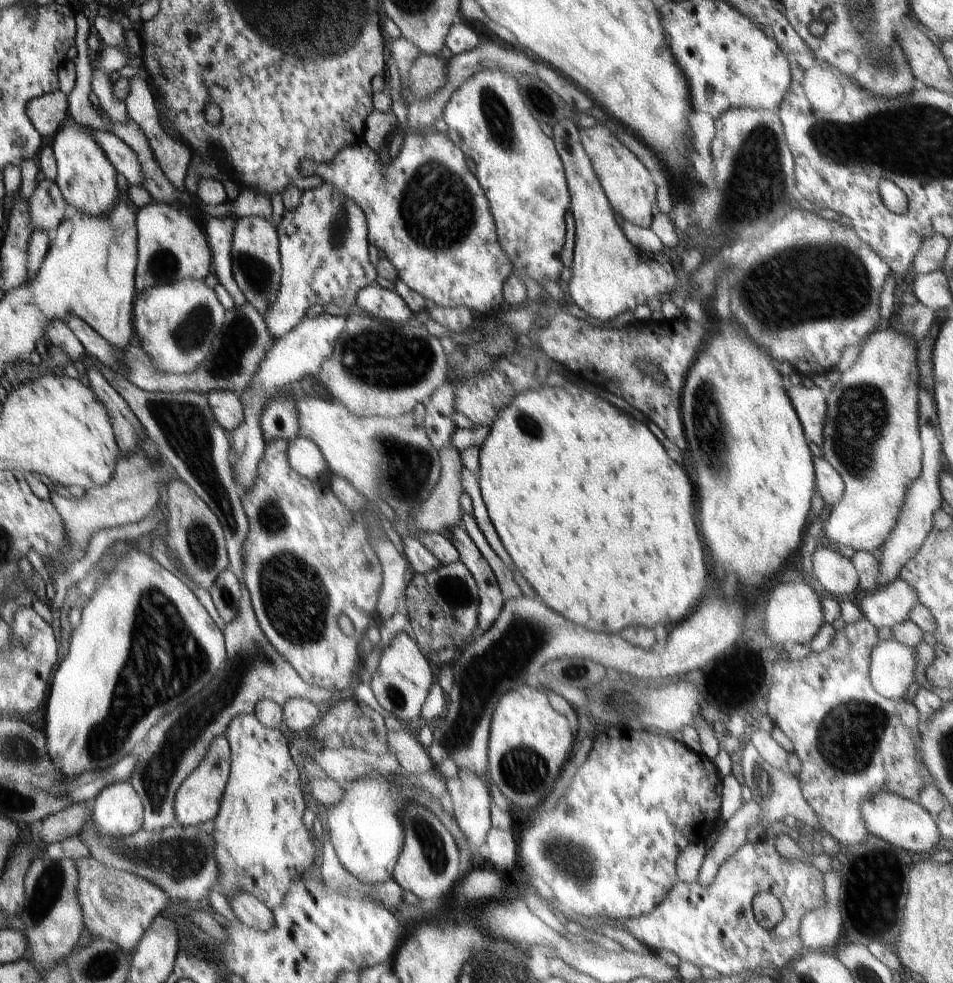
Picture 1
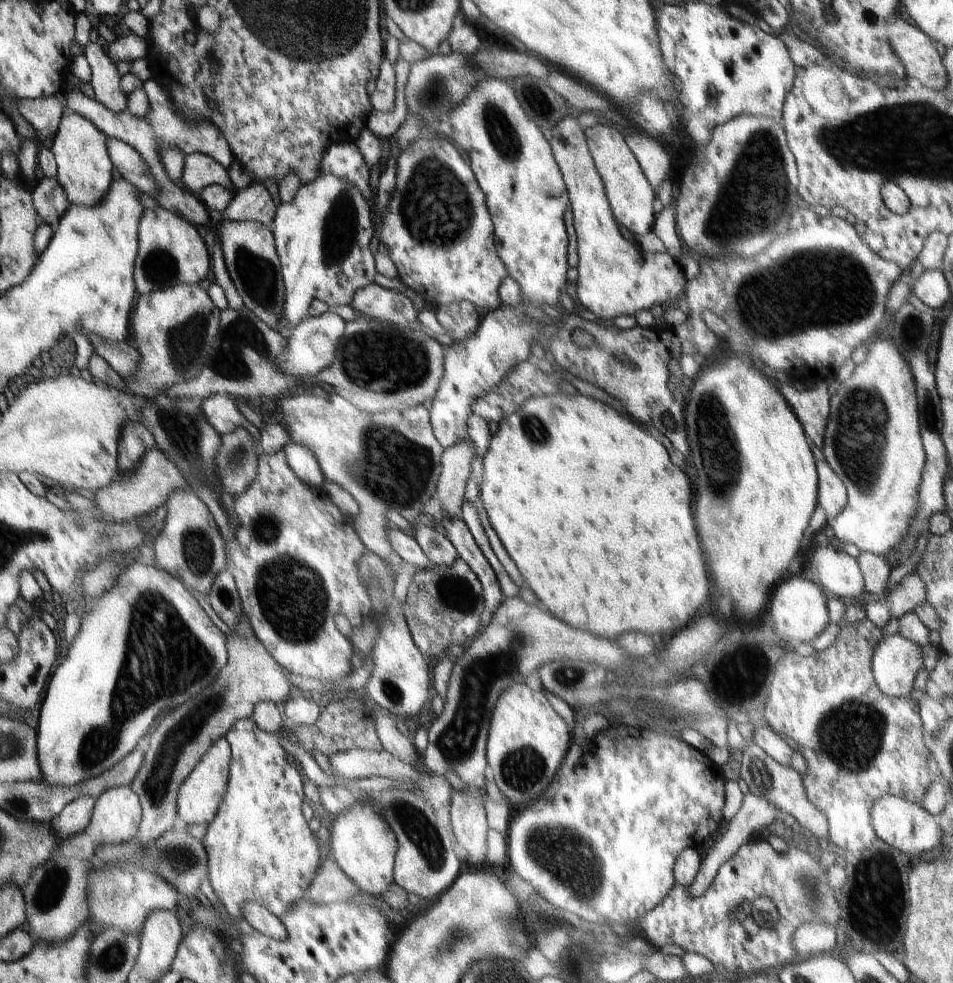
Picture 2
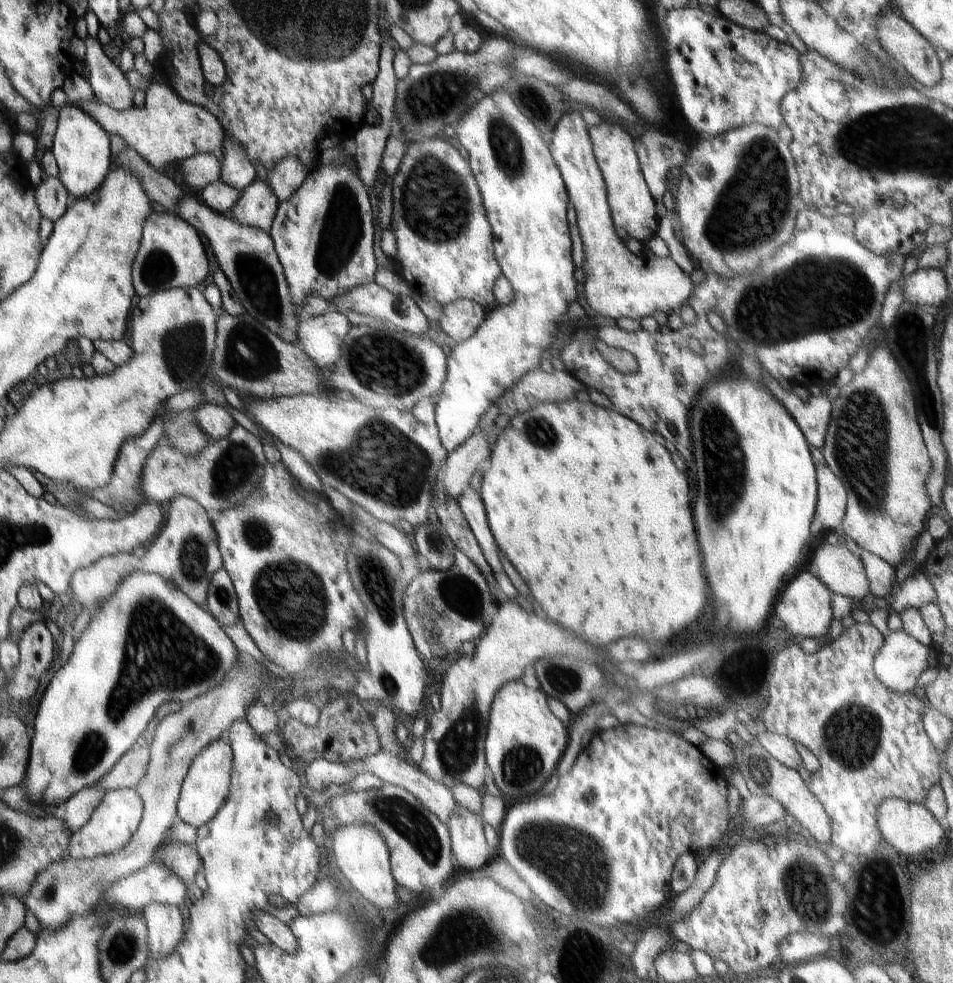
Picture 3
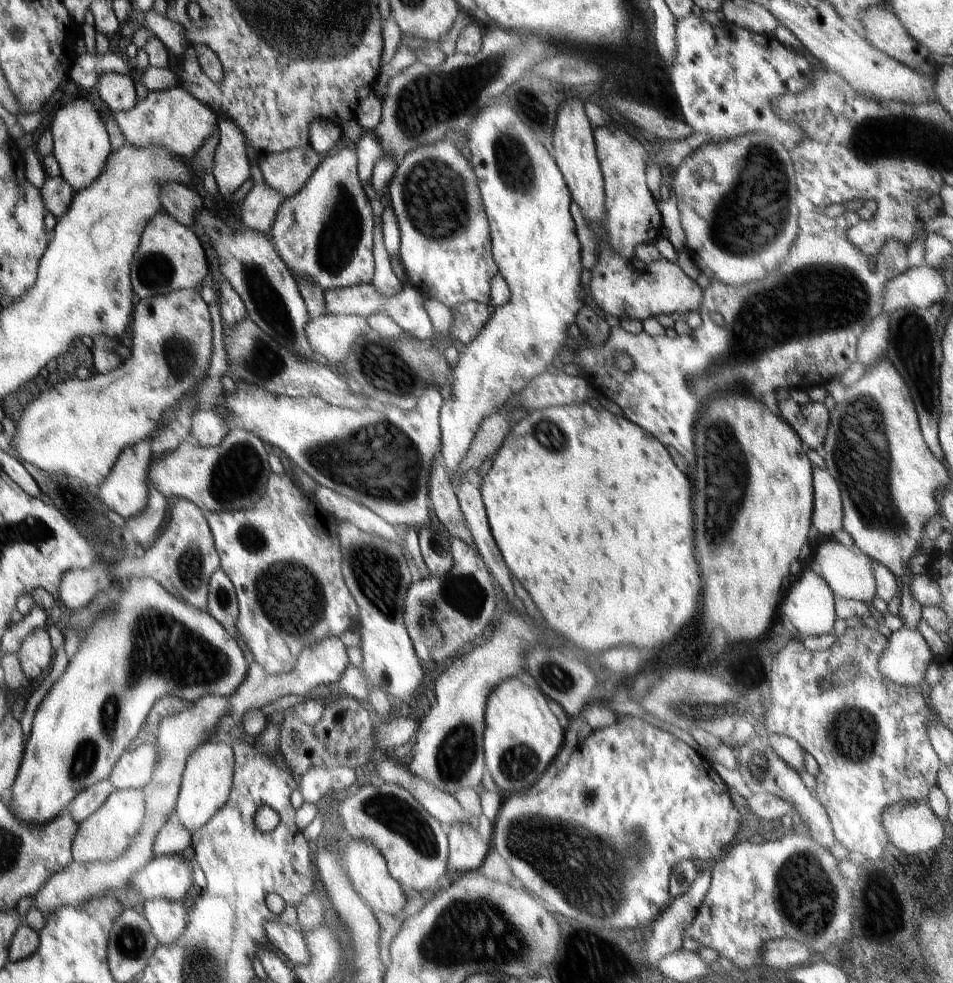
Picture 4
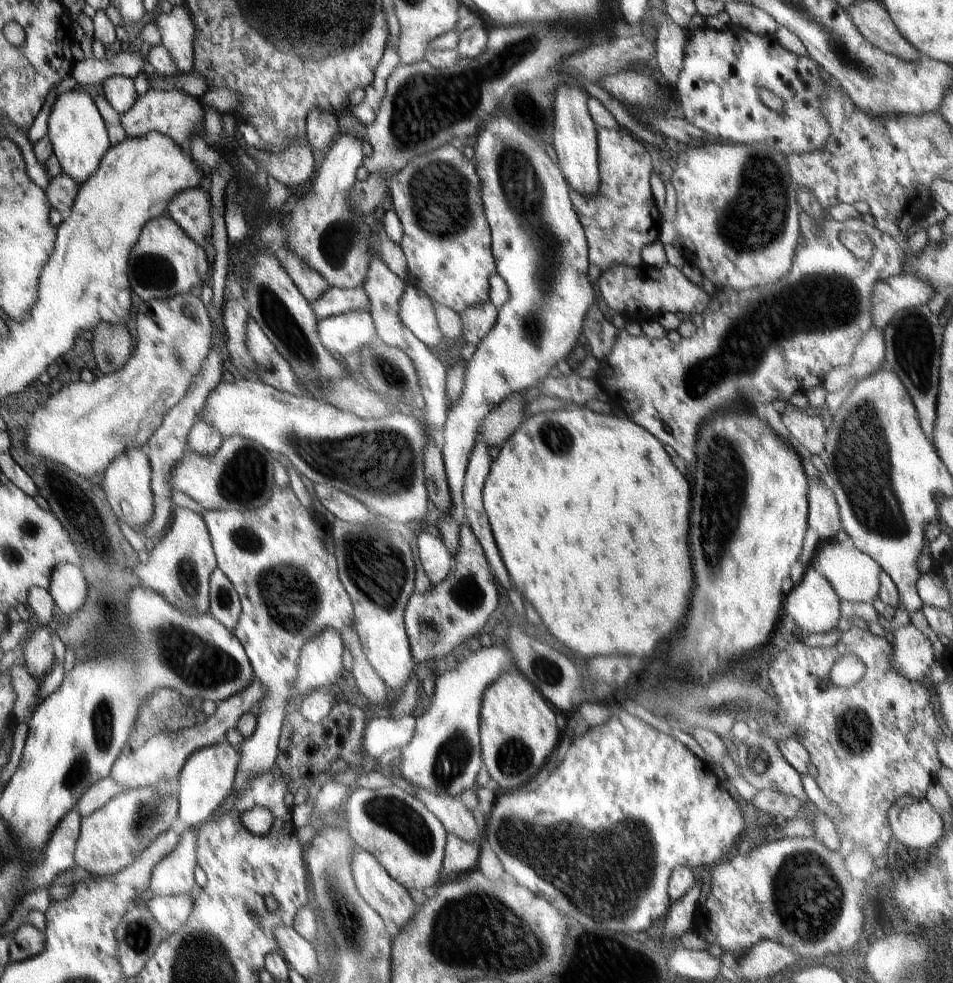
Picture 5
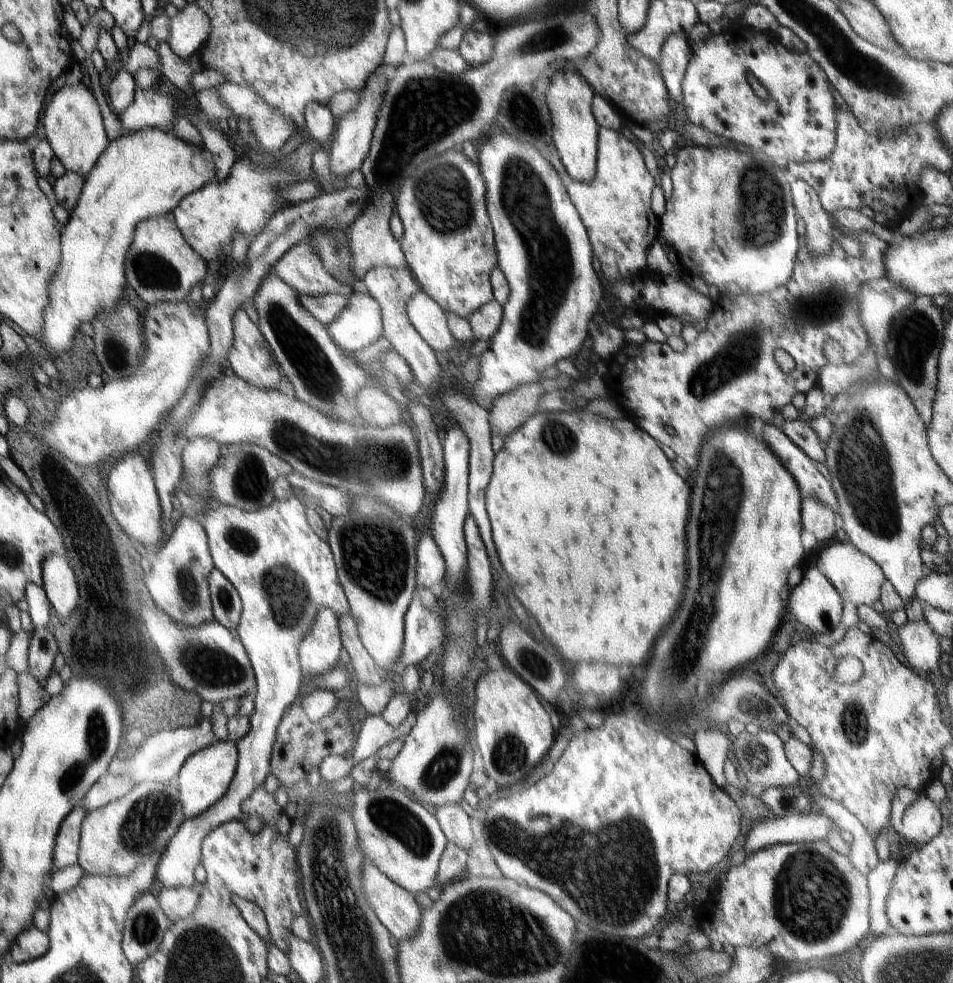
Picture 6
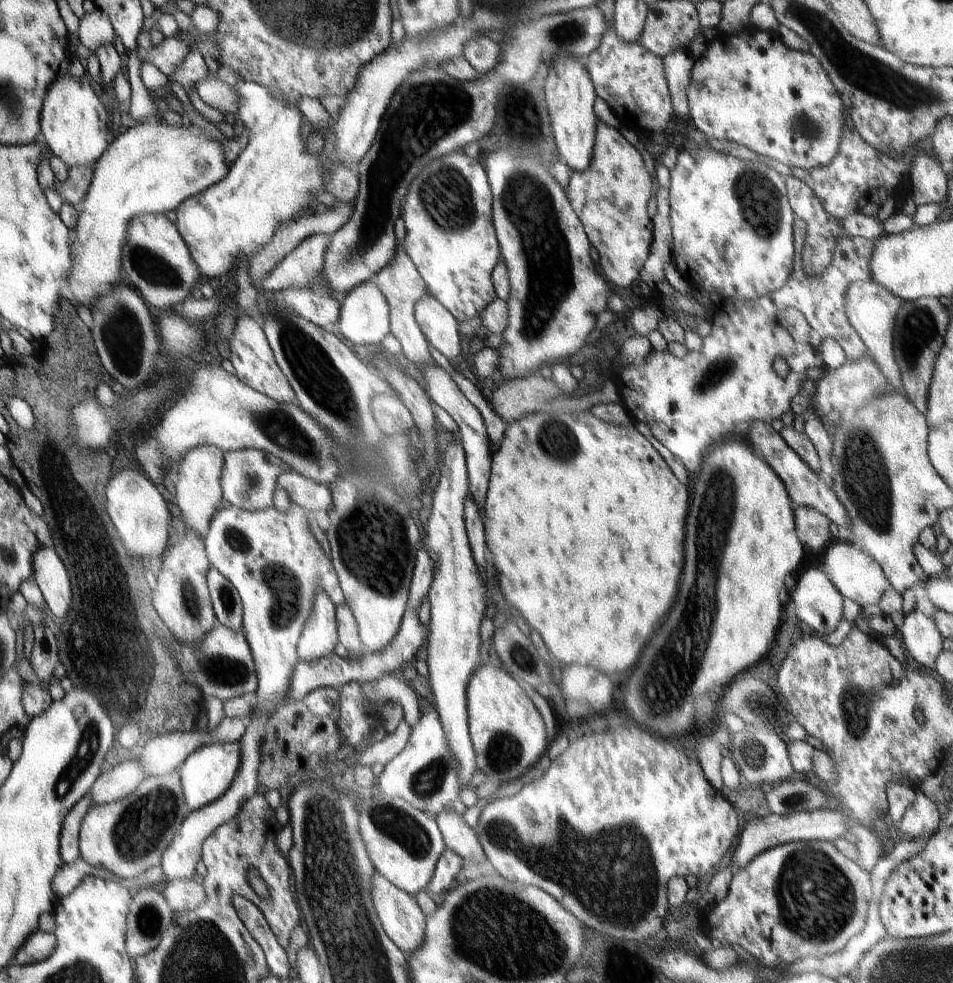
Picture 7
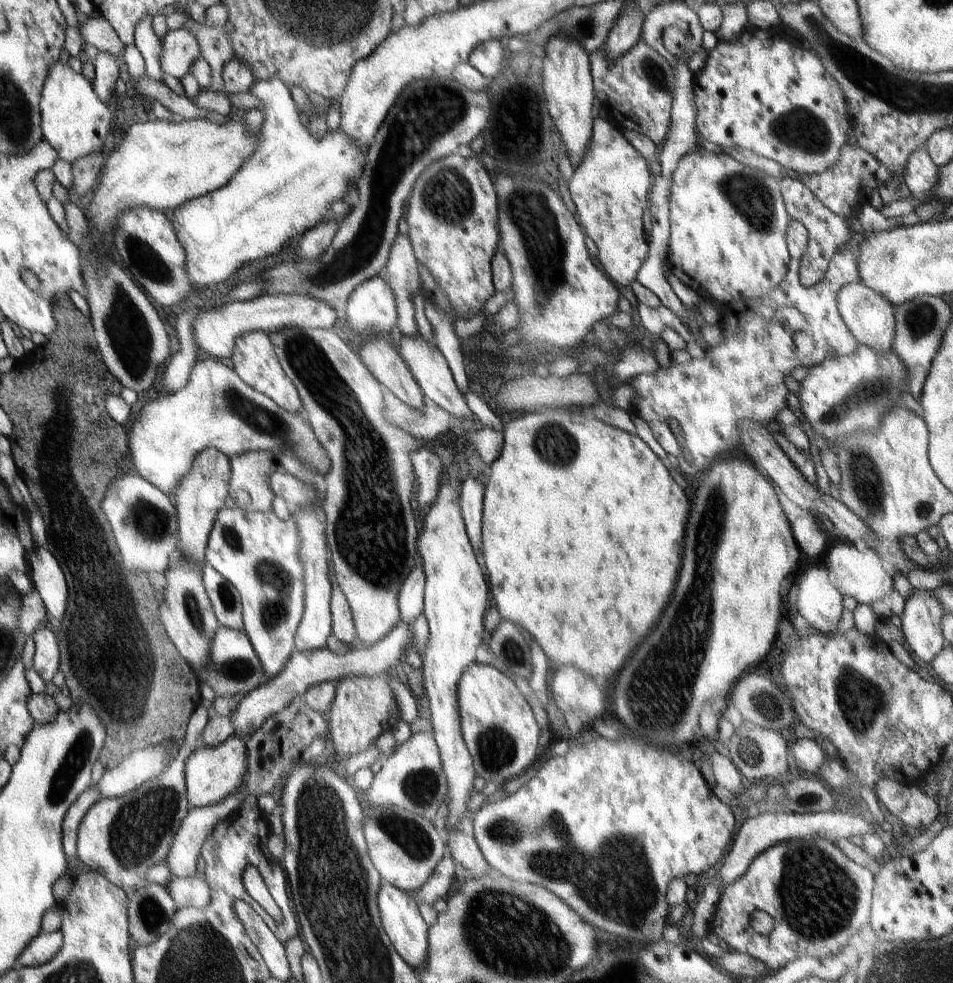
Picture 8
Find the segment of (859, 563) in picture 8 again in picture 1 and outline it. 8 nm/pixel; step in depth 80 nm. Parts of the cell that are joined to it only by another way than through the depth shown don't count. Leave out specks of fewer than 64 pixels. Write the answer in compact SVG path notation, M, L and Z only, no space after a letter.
M820 545L813 552L812 568L818 582L833 598L850 599L859 586L859 576L852 561L832 546Z

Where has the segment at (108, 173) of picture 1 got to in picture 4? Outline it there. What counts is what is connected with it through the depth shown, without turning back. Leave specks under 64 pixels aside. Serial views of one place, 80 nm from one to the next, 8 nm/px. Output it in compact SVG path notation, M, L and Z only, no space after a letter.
M83 95L65 98L56 105L48 123L53 138L52 154L58 161L61 177L76 191L88 186L105 167L107 156L111 153L105 120L91 101Z

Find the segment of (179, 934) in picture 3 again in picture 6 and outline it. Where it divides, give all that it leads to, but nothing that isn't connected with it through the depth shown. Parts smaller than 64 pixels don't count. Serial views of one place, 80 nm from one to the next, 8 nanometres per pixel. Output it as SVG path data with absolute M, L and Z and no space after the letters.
M188 885L178 888L164 887L157 899L164 914L174 922L176 919L191 916L198 906L200 895L196 889Z

